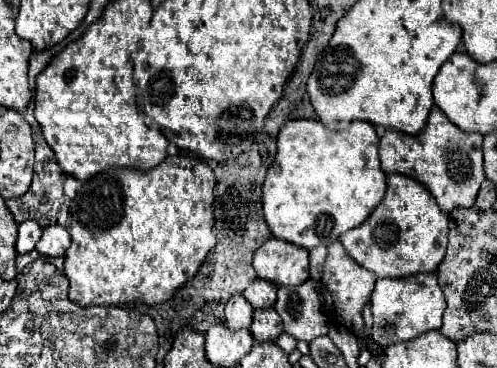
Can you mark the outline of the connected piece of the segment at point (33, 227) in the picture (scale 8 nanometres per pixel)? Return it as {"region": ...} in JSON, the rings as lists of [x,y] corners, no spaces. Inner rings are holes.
{"region":[[[22,222],[18,226],[18,240],[16,240],[18,254],[32,252],[36,242],[40,240],[40,234],[42,234],[42,228],[36,222]]]}

